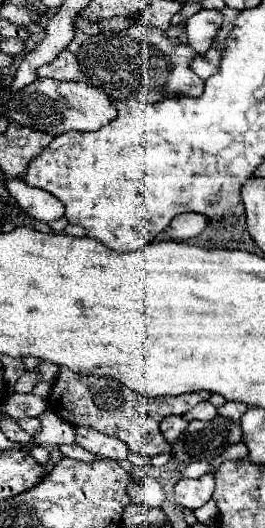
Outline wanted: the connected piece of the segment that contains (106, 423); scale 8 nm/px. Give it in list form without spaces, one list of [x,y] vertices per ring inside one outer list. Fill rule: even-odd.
[[[60,367],[58,377],[48,395],[48,409],[54,411],[60,419],[74,427],[92,427],[102,431],[104,435],[112,435],[122,439],[130,451],[140,453],[142,457],[154,457],[158,453],[170,453],[170,445],[164,441],[160,433],[160,421],[168,415],[182,415],[190,411],[196,403],[206,401],[210,397],[208,391],[188,393],[178,397],[144,397],[136,391],[128,389],[124,383],[112,377],[94,377],[80,375],[70,371],[68,367]]]

